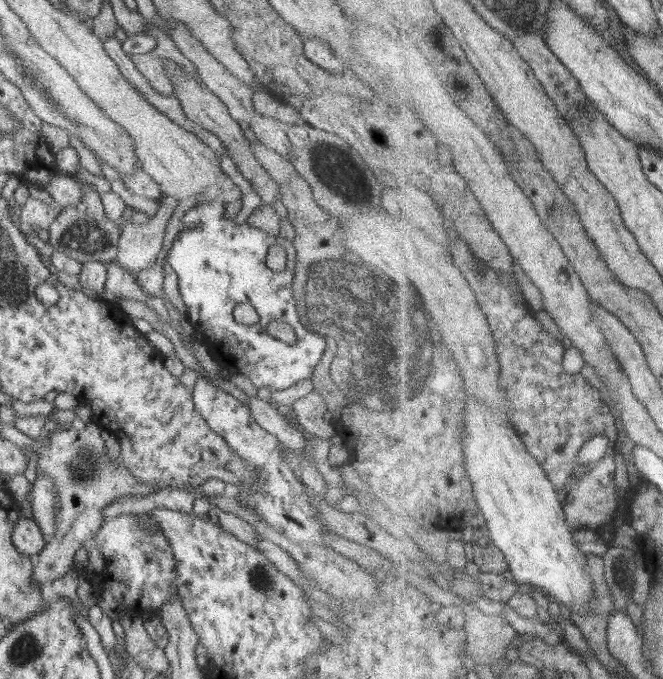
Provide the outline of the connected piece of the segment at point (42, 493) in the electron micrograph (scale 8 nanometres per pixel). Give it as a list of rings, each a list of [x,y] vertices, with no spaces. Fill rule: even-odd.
[[[37,476],[32,488],[32,519],[40,526],[44,540],[54,538],[57,526],[54,518],[55,481],[46,476]]]

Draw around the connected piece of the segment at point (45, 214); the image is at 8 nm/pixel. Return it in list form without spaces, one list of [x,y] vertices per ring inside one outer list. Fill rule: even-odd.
[[[29,197],[21,202],[19,228],[23,234],[35,233],[36,228],[48,230],[62,208],[52,200],[52,203]]]

